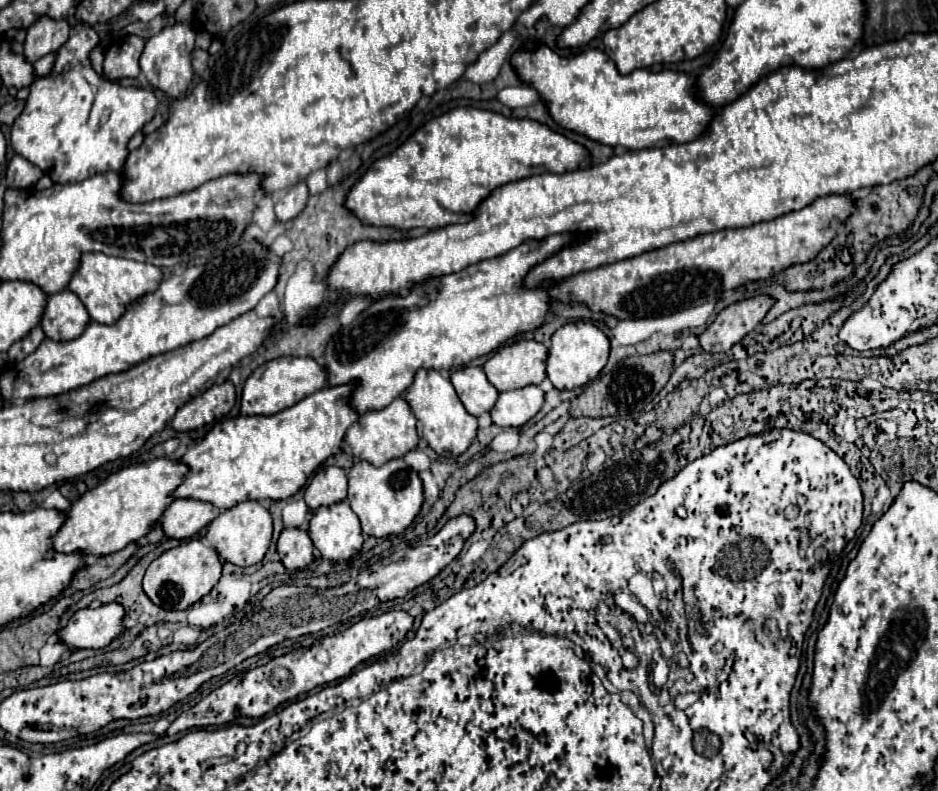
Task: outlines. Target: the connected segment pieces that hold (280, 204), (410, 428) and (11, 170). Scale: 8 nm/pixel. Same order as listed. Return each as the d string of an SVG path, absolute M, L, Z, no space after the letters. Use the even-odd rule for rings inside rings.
M304 182L292 186L274 206L276 220L278 222L288 222L288 220L296 218L304 210L308 198L310 198L310 194L308 194L308 186Z
M396 398L382 410L370 410L362 414L362 418L356 424L352 424L346 434L346 444L352 448L354 456L360 460L374 462L376 466L392 458L402 458L406 452L418 446L418 440L420 436L416 430L416 416L404 398Z
M14 156L8 164L8 172L6 172L6 186L8 188L32 188L36 186L36 182L44 176L42 170L38 170L38 166L34 166L32 162L26 162L22 156Z

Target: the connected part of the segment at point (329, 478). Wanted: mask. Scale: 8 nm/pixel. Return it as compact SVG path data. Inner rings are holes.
M326 466L320 470L304 492L306 506L314 512L320 506L332 506L336 502L344 502L346 492L346 472L336 466Z

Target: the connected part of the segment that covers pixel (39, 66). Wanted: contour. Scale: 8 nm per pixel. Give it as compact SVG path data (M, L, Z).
M50 52L50 54L46 54L46 56L42 57L42 60L37 60L33 64L36 79L50 73L52 66L54 66L54 60L56 60L56 54Z

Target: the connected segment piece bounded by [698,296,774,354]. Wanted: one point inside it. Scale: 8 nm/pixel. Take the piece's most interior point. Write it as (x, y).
(733, 323)

